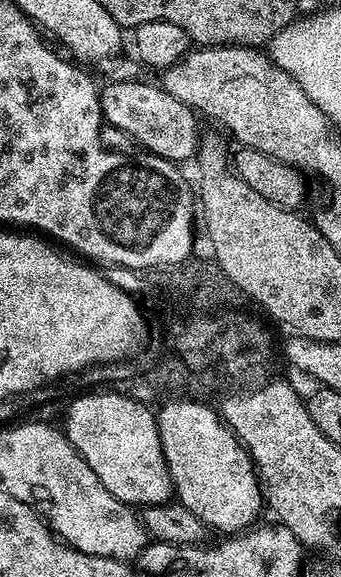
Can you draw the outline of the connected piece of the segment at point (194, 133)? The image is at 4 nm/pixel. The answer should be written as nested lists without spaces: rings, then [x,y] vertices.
[[[118,78],[115,84],[103,87],[100,92],[101,119],[124,130],[124,134],[132,134],[135,145],[142,147],[143,144],[147,153],[175,162],[193,161],[200,143],[199,117],[194,109],[172,98],[160,86],[154,85],[153,88],[150,84],[138,82],[134,78]]]

